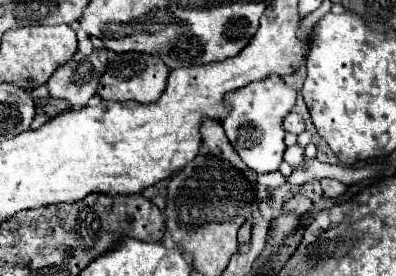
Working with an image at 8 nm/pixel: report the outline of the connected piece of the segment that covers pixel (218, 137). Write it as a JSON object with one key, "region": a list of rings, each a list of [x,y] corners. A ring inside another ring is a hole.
{"region":[[[204,118],[202,124],[200,124],[200,136],[202,136],[202,144],[206,144],[212,150],[212,154],[228,160],[232,166],[236,166],[238,170],[242,170],[250,182],[256,182],[254,174],[248,172],[246,164],[238,158],[238,154],[230,146],[230,142],[228,142],[228,138],[226,138],[226,134],[222,130],[222,124],[218,120],[212,120],[212,118],[206,120]]]}

